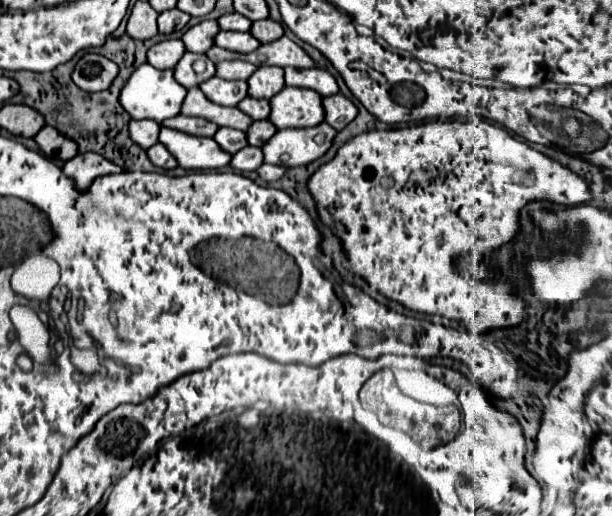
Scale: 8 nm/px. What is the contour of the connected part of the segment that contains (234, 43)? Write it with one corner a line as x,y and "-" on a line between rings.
219,32
215,36
215,44
225,50
247,54
247,52
253,52
261,42
255,40
249,32

